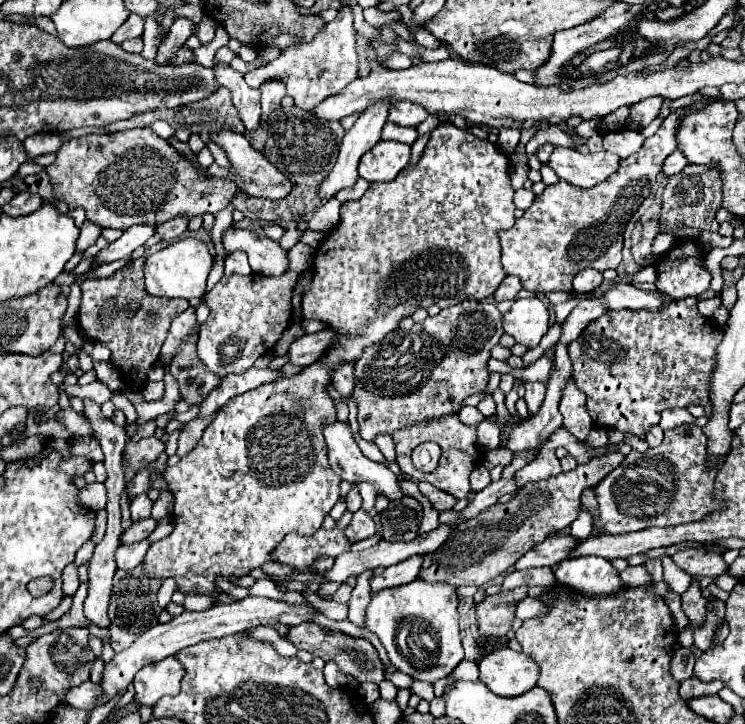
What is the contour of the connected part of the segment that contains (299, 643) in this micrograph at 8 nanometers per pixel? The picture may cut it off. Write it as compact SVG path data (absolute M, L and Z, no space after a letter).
M302 622L302 624L290 628L290 640L294 642L296 648L308 650L312 656L320 656L326 662L334 660L344 674L354 676L358 682L380 684L384 680L384 664L380 662L376 648L364 638L352 638L348 634L328 632L328 630L324 630L322 626L314 624L314 622Z

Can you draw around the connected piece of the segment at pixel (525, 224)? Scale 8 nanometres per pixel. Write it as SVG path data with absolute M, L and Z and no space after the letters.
M694 102L686 108L672 110L658 132L644 142L644 148L640 148L636 156L622 160L616 176L610 176L604 184L588 190L576 188L568 182L546 186L546 190L534 198L532 206L510 230L498 232L506 274L518 276L522 288L530 292L572 292L572 280L580 270L594 268L604 272L608 268L616 268L622 260L624 228L640 208L642 200L650 194L666 156L678 148L676 132L682 118L690 112L702 110L706 104L708 102Z

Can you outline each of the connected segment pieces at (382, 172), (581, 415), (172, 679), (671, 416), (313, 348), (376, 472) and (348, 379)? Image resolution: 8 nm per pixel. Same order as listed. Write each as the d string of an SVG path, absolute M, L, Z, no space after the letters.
M378 142L368 150L358 166L358 174L368 182L390 182L410 162L410 146L400 142Z
M570 376L564 390L562 390L562 398L560 398L560 414L564 416L564 428L574 434L580 442L584 442L588 438L588 432L590 428L594 426L592 424L592 418L588 416L586 412L586 396L584 392L580 392L576 388L576 382L574 378Z
M174 656L164 658L162 662L154 662L152 666L144 666L134 676L136 688L136 704L144 704L154 708L162 696L174 696L180 692L180 680L184 676L184 668Z
M686 408L667 409L661 414L661 427L663 430L676 428L682 424L696 424L704 427L708 421L709 419L705 416L693 417Z
M322 330L316 334L304 334L302 338L298 338L290 344L288 362L296 364L296 366L308 366L324 354L324 350L328 348L328 344L332 344L332 340L334 340L332 330Z
M336 422L336 424L332 424L332 426L326 424L326 426L324 426L324 438L326 438L326 446L328 446L330 468L332 468L342 480L348 480L350 484L370 482L370 484L376 488L376 492L380 492L382 496L386 496L386 498L392 500L392 502L398 502L398 500L406 498L406 494L400 490L400 480L398 480L398 476L396 476L388 466L384 466L384 464L380 464L380 462L372 462L372 460L368 460L368 458L360 452L360 448L358 448L358 444L354 442L354 436L352 436L348 424L344 424L344 422Z
M342 364L332 376L332 384L344 398L348 398L352 394L352 388L354 388L354 366Z

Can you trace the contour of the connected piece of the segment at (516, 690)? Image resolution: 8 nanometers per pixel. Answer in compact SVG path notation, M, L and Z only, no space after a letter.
M510 648L494 650L492 654L484 656L478 666L480 682L484 682L490 692L506 698L528 692L538 680L538 668L532 658Z

